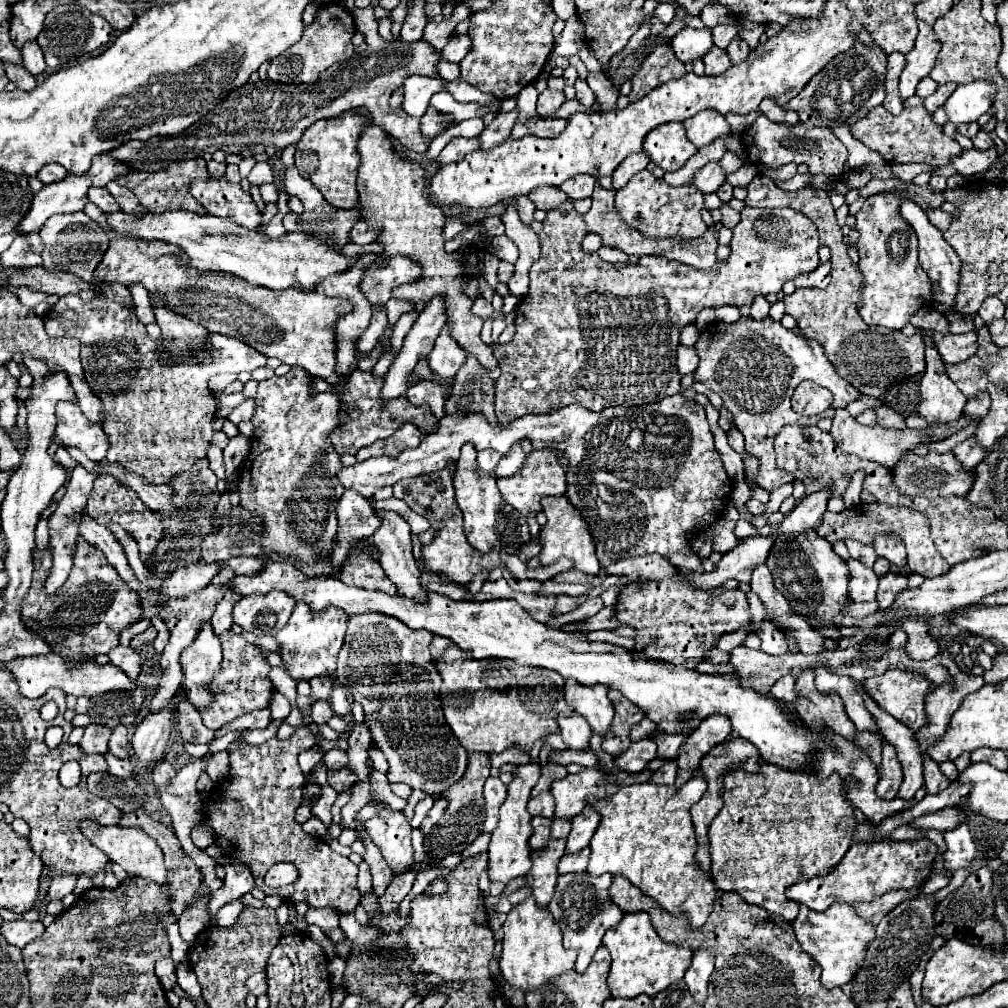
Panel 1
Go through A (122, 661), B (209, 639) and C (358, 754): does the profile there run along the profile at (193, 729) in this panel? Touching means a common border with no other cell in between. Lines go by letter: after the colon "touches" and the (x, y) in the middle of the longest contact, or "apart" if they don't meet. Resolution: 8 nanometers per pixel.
A: apart
B: touches (190, 703)
C: apart

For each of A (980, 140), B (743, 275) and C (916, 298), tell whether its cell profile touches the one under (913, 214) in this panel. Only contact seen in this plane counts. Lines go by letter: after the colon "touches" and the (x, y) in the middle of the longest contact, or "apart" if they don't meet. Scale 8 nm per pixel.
A: apart
B: apart
C: touches (918, 249)

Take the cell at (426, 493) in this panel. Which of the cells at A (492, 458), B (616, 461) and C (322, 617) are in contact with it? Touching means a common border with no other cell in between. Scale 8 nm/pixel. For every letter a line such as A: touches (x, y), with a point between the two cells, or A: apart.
A: apart
B: touches (419, 475)
C: apart

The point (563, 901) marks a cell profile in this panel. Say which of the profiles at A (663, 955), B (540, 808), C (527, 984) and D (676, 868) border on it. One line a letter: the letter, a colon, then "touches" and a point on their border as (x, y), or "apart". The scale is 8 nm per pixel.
A: touches (610, 927)
B: apart
C: touches (562, 936)
D: touches (599, 875)

